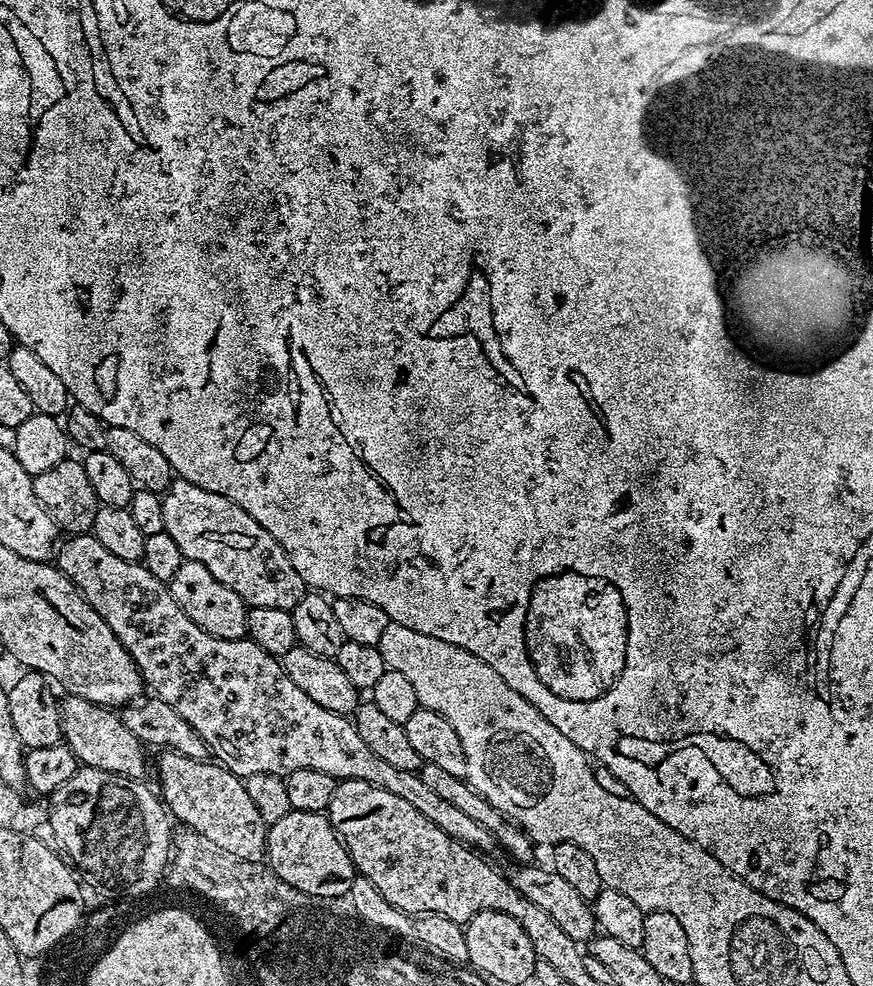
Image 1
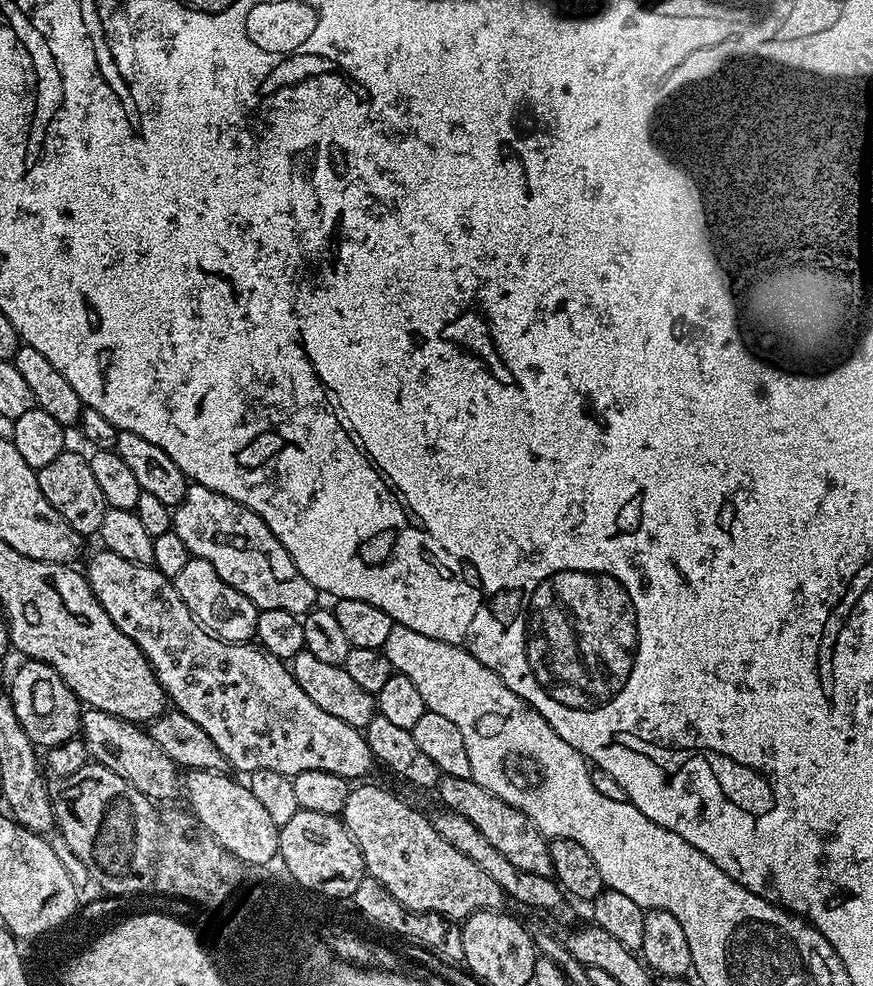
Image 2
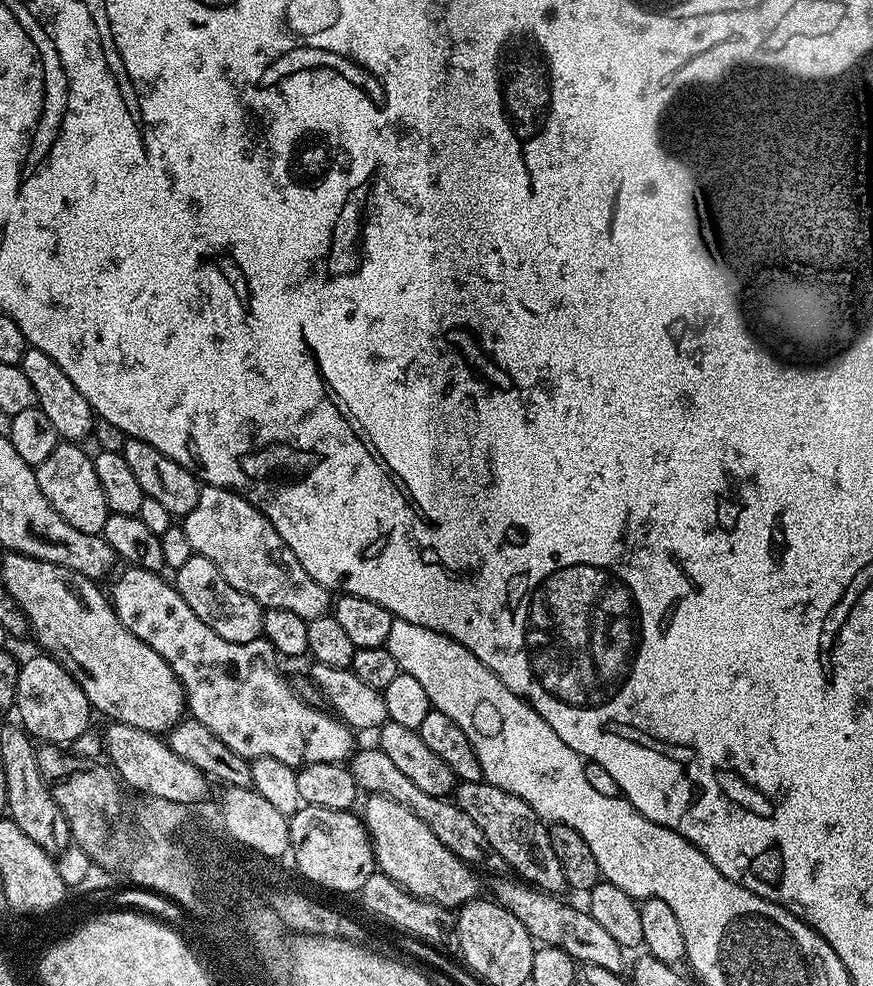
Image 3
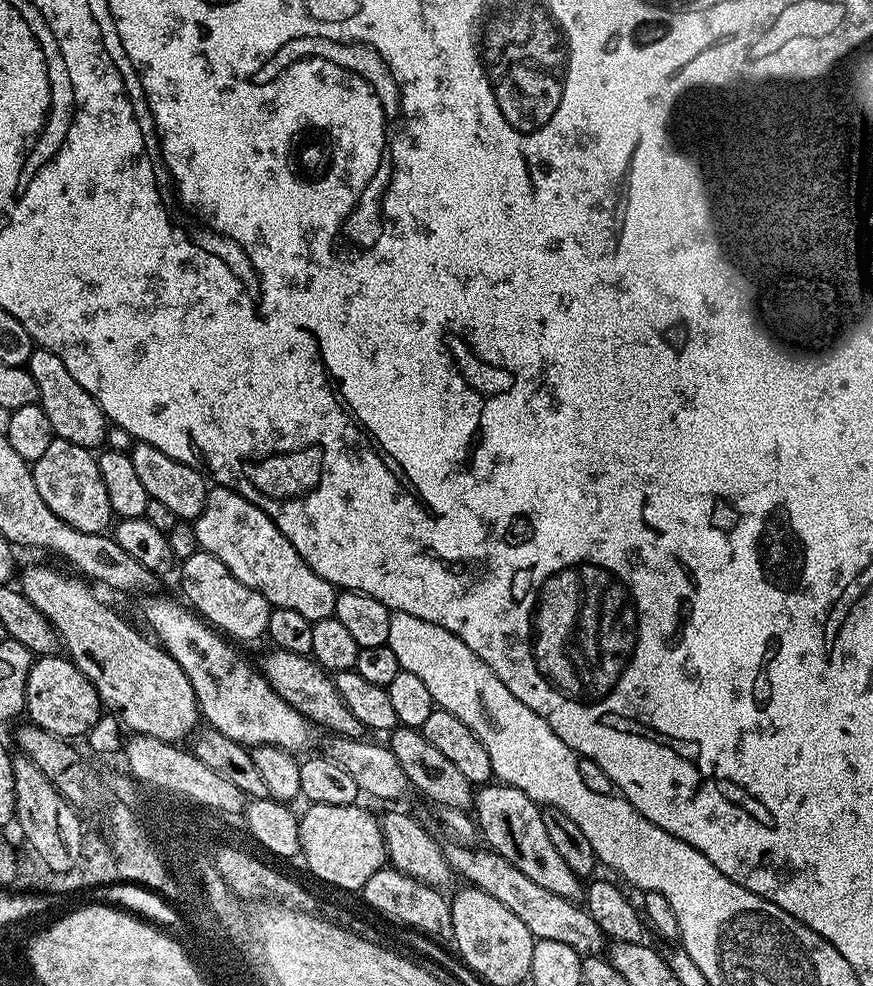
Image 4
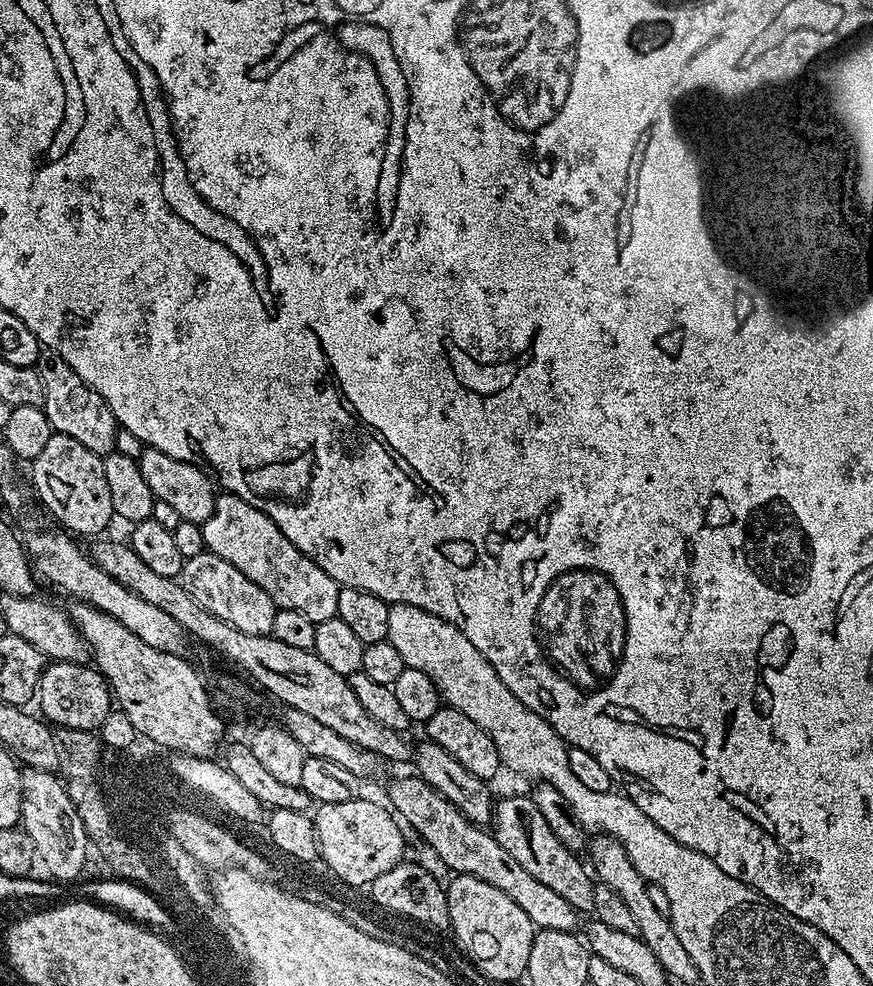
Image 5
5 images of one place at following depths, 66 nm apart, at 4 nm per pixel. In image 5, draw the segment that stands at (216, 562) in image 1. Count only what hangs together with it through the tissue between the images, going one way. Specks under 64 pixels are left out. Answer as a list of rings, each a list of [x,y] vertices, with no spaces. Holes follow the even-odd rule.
[[[231,494],[217,495],[214,502],[214,514],[206,518],[204,529],[205,549],[218,558],[226,558],[230,566],[238,566],[250,582],[262,586],[266,594],[276,603],[277,608],[298,610],[298,614],[306,614],[310,622],[316,625],[327,620],[337,619],[338,594],[341,585],[336,583],[322,566],[318,566],[262,510],[250,506],[241,496]]]

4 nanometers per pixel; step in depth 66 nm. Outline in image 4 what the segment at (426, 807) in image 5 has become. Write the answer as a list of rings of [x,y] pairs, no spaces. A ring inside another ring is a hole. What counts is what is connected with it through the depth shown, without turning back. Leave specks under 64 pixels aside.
[[[455,842],[449,845],[444,848],[444,856],[453,873],[459,879],[461,876],[471,887],[486,890],[490,898],[498,898],[502,906],[507,906],[525,924],[526,930],[530,930],[533,938],[574,946],[574,950],[580,953],[581,957],[599,956],[605,951],[604,931],[600,929],[598,922],[594,922],[594,918],[590,918],[587,908],[577,901],[558,898],[558,894],[538,886],[538,882],[526,878],[526,874],[522,874],[518,866],[506,862],[506,858],[502,858],[487,847],[465,846]]]

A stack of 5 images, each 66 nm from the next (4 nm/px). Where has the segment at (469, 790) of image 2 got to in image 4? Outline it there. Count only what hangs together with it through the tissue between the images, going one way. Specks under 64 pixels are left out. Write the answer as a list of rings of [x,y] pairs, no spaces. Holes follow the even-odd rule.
[[[489,782],[475,789],[471,811],[474,813],[483,843],[491,851],[506,858],[506,862],[518,866],[518,870],[522,870],[526,878],[538,882],[538,886],[558,894],[558,898],[583,901],[585,885],[582,878],[574,874],[570,866],[566,866],[566,861],[550,843],[550,834],[546,834],[546,822],[541,805],[522,794],[522,790],[511,788],[509,784]]]

